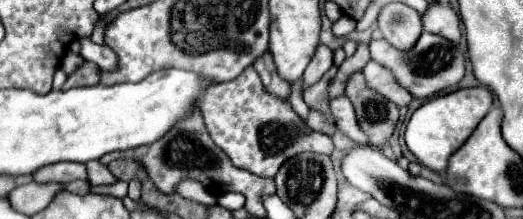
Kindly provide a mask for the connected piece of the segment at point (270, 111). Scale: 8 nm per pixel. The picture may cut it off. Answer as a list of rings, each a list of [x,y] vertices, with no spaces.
[[[254,67],[244,69],[232,81],[210,85],[200,99],[200,111],[212,141],[230,157],[236,167],[252,167],[248,171],[254,175],[260,175],[260,169],[264,171],[266,167],[266,177],[274,179],[290,155],[304,151],[330,155],[334,151],[332,139],[324,133],[310,131],[306,121],[292,109],[288,99],[280,99],[264,89]]]

